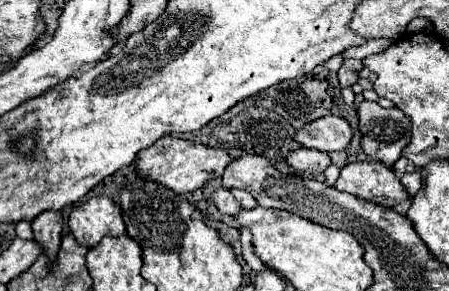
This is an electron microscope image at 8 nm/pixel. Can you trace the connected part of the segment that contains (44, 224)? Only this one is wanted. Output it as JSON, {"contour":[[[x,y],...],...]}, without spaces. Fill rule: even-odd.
{"contour":[[[44,211],[32,221],[34,239],[42,243],[44,253],[54,261],[60,247],[60,231],[62,231],[62,213],[60,211]]]}

